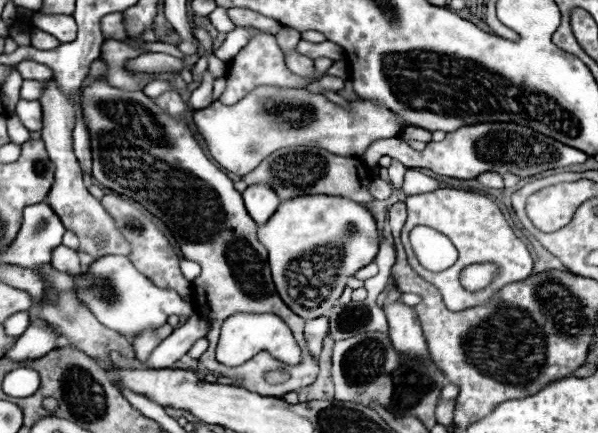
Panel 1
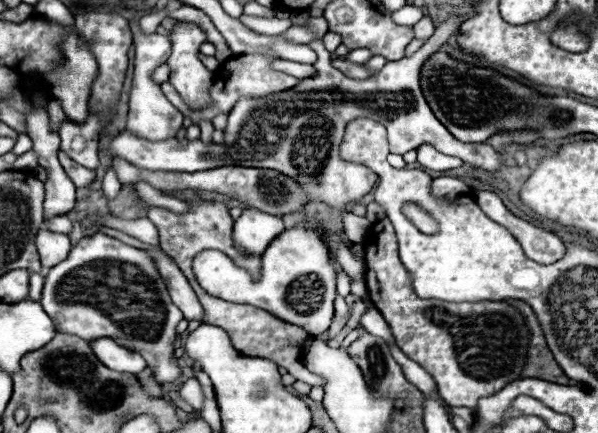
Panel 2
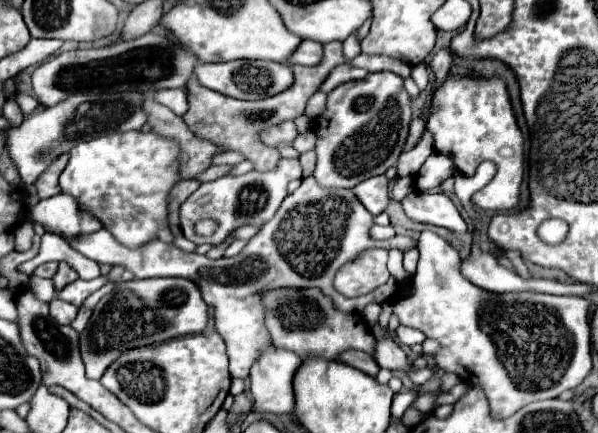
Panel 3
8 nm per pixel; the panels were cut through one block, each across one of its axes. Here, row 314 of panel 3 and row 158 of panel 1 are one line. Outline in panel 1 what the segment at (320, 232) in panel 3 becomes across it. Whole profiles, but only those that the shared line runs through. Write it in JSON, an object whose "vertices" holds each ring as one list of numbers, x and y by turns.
{"vertices":[[258,86,234,106,212,102,208,108,194,112,194,122,202,134,212,158,234,174,248,174,274,150,290,146,318,146,338,156,362,156,374,140,396,138,404,130,404,122,374,102,356,100,352,110,344,110,330,102,324,94,300,88]]}

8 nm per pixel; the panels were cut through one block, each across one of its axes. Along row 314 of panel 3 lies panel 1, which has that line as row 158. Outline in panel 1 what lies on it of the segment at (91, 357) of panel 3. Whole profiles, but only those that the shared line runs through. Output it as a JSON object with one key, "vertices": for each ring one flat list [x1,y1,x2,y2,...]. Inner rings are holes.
{"vertices":[[94,80,82,88,80,110,86,126,90,128,92,176,114,192,134,198,146,206,170,228,184,258,202,266,200,276,192,282,194,310,198,314,206,314,212,328,206,336,210,348,202,354,200,362,210,372,228,378,242,378,242,386,246,390,262,396,282,398,288,392,310,386,318,376,318,360,306,348,302,332,304,320,280,300,270,276,266,248,256,236,258,224,248,216,242,196,234,190,232,180,206,158,200,144,180,122,174,122,174,118,158,110,154,100,146,98,142,92,128,92,110,86,106,80],[232,314,280,316,290,326,302,350,302,362,298,366,284,366,268,352,258,352,258,356,252,356,248,362,234,368,216,362,214,350,218,344,220,326],[272,370,284,370,290,374,290,378,282,384,268,384,264,376]]}

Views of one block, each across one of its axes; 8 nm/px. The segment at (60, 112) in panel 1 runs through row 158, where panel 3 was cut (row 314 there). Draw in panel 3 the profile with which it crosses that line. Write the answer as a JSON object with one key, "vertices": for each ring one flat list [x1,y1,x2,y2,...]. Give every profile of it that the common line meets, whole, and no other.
{"vertices":[[54,298,50,302,50,316,58,322,58,324,70,324,78,314,78,306,70,304,70,302,64,302,64,300,58,300]]}

